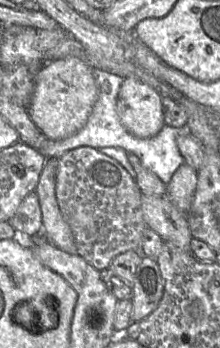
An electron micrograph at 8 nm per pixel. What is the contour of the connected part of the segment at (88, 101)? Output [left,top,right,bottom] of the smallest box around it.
[27,56,99,140]

